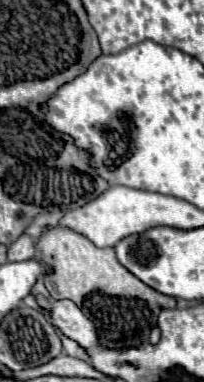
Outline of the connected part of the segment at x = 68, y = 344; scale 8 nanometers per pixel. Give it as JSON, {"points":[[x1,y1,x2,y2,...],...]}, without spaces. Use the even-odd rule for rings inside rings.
{"points":[[56,329,57,334,61,338,63,348,67,351,68,355,88,361,89,356,86,351,80,347,75,341,64,336,60,330]]}

